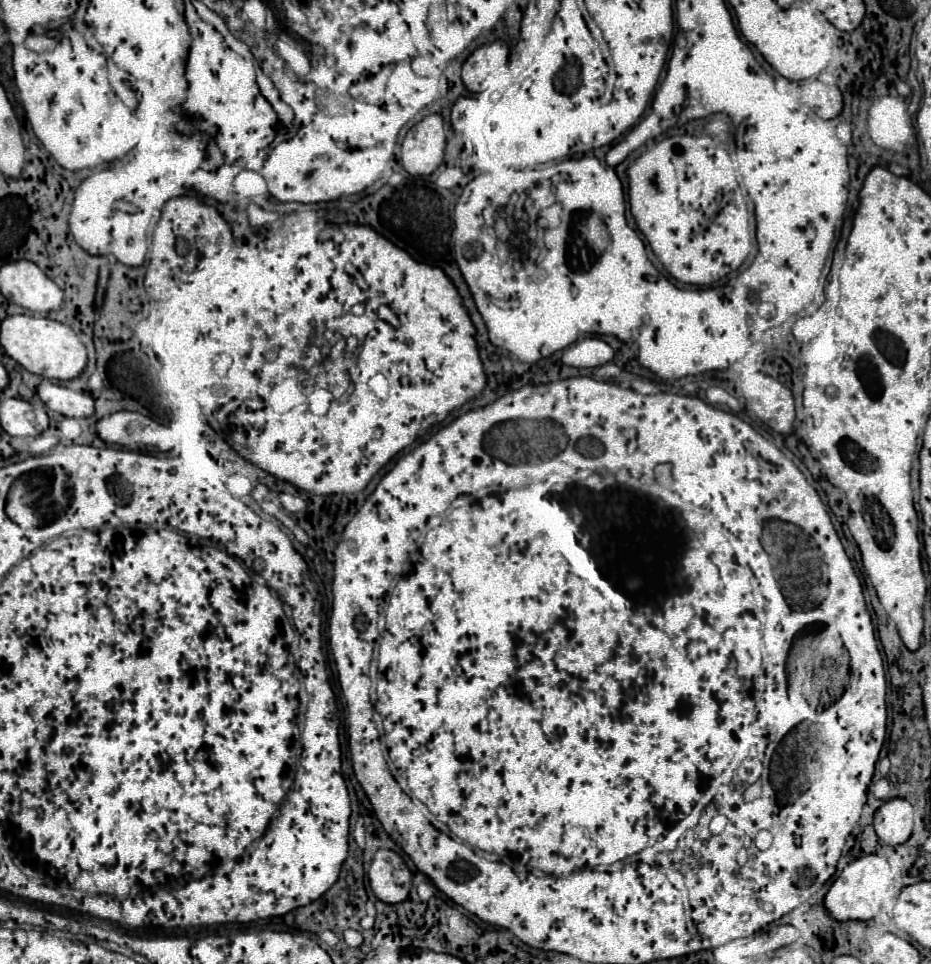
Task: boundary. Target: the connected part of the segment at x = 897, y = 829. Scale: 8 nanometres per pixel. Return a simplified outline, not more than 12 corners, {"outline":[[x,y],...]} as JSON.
{"outline":[[886,800],[874,816],[886,844],[910,838],[914,810],[908,800]]}

